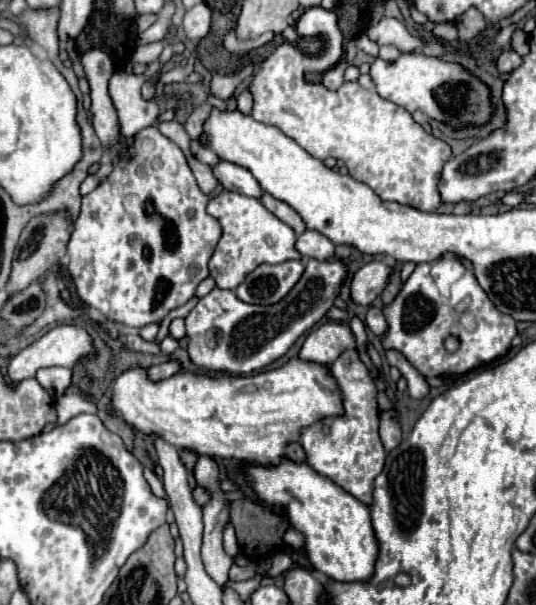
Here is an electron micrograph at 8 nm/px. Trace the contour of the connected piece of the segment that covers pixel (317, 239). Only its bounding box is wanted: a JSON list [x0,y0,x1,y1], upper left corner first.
[295,230,335,260]

